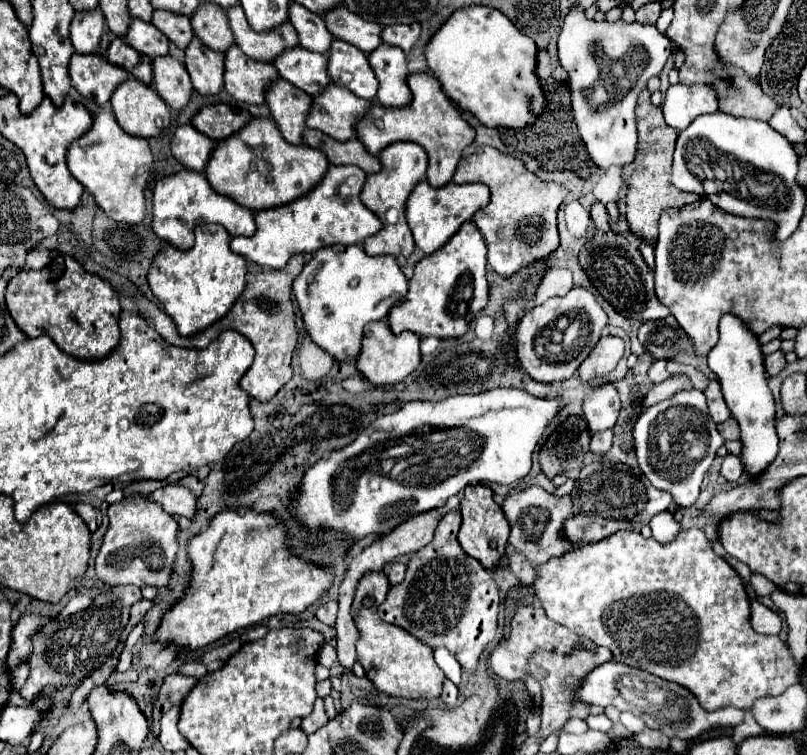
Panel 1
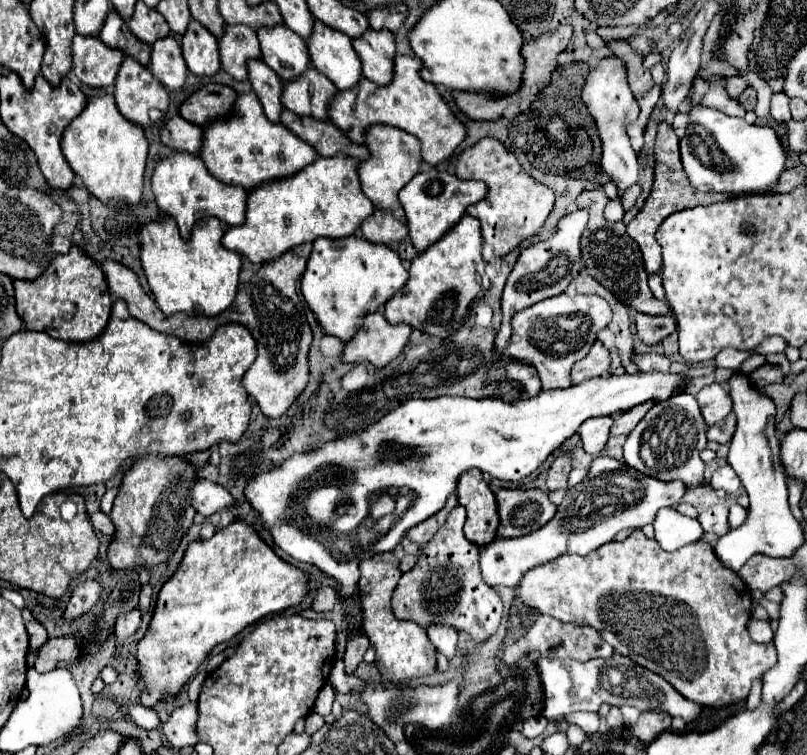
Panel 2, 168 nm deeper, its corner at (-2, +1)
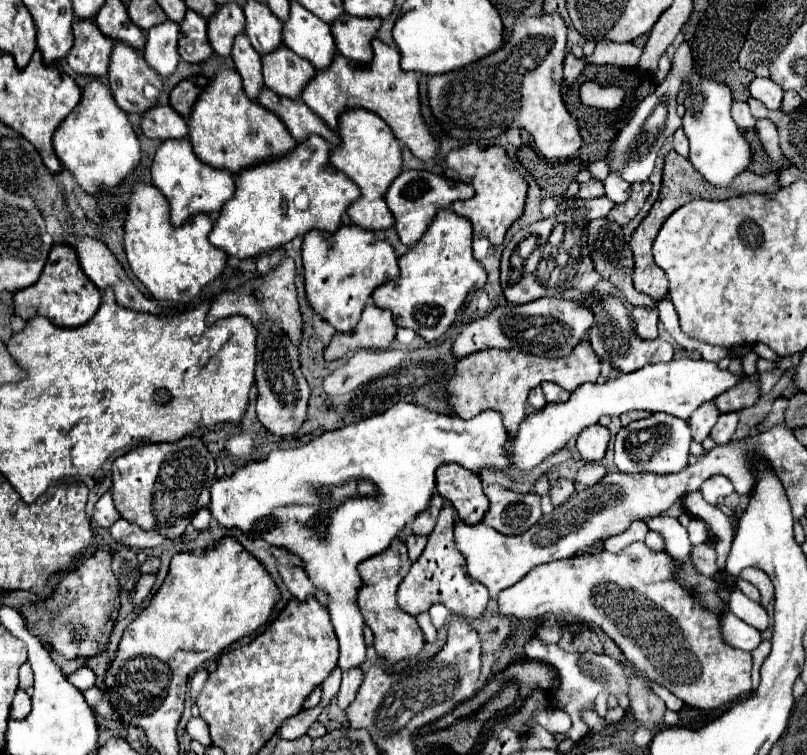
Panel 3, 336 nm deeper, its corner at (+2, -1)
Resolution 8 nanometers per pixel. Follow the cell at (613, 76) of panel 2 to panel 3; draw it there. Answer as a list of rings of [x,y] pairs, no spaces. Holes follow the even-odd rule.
[[[609,174],[607,180],[603,182],[605,184],[605,196],[615,202],[615,204],[623,204],[629,200],[629,192],[631,192],[631,184],[621,180],[621,176],[617,174]]]

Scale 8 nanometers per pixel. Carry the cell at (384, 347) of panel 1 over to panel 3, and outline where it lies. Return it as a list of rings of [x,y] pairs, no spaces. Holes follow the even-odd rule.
[[[367,302],[363,308],[363,316],[351,332],[335,332],[331,342],[325,346],[323,356],[325,360],[339,360],[349,352],[359,348],[369,350],[385,350],[393,342],[397,326],[393,324],[393,316],[389,310]]]

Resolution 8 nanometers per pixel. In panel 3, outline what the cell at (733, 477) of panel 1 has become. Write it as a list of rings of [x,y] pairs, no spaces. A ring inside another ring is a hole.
[[[713,476],[713,478],[709,478],[709,480],[703,482],[701,492],[703,492],[703,498],[709,504],[717,504],[719,498],[725,498],[725,496],[729,496],[733,492],[733,484],[725,476]]]

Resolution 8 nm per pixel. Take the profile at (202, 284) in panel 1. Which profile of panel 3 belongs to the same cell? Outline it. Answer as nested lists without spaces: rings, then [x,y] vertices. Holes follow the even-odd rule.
[[[133,184],[125,218],[125,254],[133,274],[155,296],[155,300],[179,302],[183,294],[199,296],[199,292],[223,272],[227,254],[209,244],[207,234],[211,228],[211,216],[203,212],[191,216],[181,226],[173,226],[169,222],[165,196],[161,196],[151,184]]]

